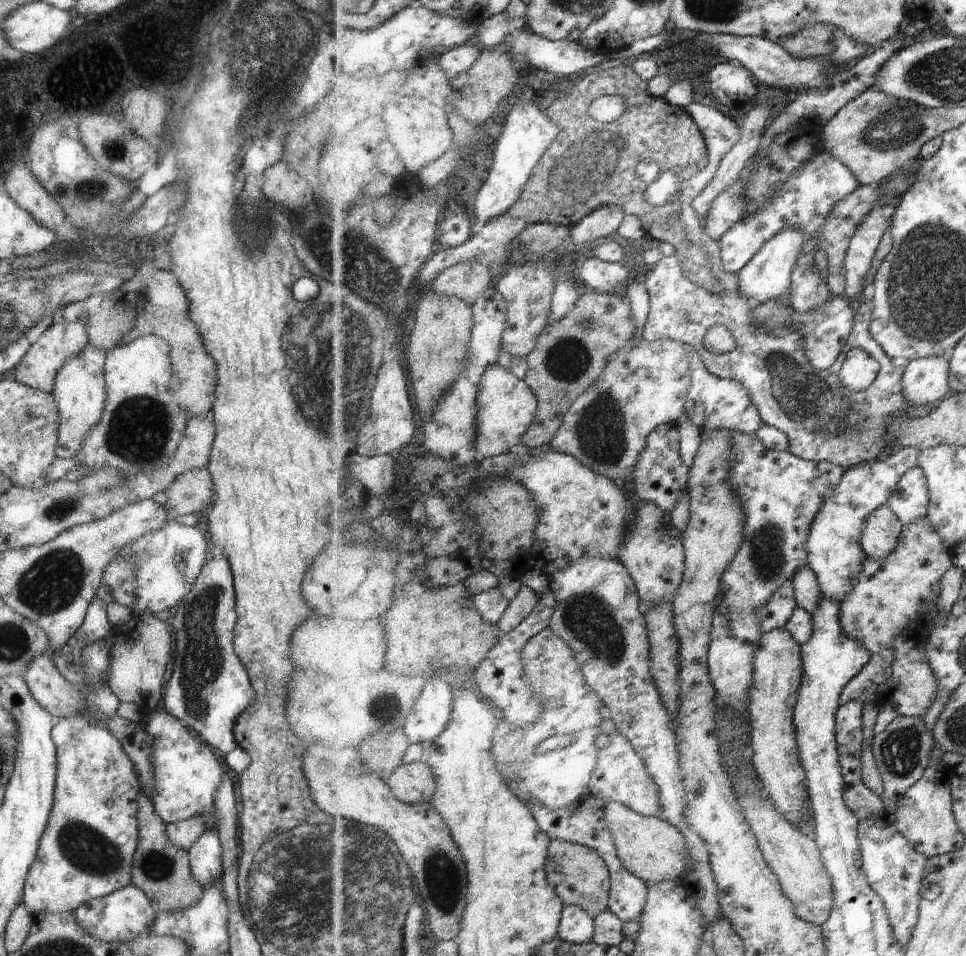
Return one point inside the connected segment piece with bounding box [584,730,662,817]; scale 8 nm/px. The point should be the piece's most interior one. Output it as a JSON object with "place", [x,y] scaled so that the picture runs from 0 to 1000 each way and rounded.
{"place":[644,812]}

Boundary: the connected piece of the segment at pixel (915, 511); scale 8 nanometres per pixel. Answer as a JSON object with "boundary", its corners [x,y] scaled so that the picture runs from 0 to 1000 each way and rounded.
{"boundary":[[[949,487],[935,497],[918,529],[927,535],[935,550],[961,540],[963,508],[958,493]]]}

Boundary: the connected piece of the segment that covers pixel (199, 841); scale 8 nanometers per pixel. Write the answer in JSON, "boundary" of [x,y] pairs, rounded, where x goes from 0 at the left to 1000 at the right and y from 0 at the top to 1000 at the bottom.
{"boundary":[[[223,864],[212,866],[194,889],[200,918],[210,928],[225,922],[230,914],[230,887]]]}

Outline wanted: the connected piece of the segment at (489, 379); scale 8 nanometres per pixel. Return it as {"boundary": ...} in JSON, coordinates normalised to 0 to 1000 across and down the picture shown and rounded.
{"boundary":[[[507,383],[500,391],[495,412],[495,453],[492,461],[498,480],[526,474],[533,464],[542,462],[541,456],[553,444],[557,431],[557,416],[550,405],[532,393],[527,386]]]}

